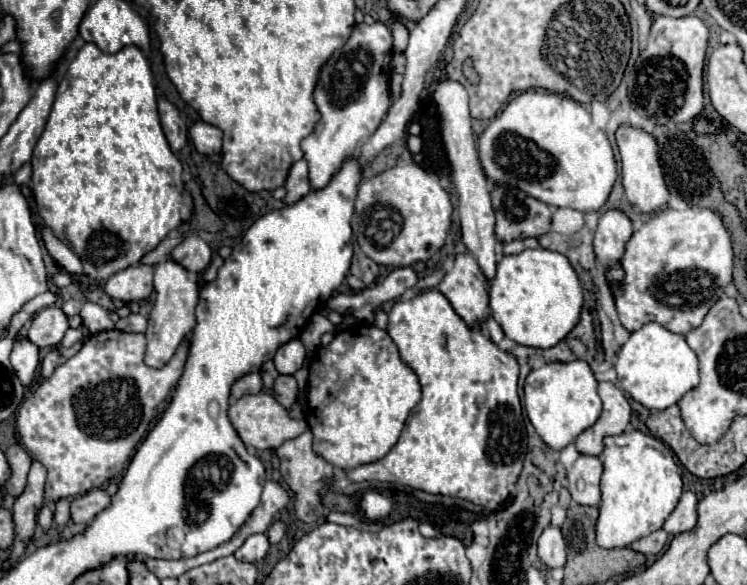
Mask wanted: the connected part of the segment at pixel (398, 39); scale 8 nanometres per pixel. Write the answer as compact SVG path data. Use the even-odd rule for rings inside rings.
M394 12L392 14L392 26L390 26L390 32L392 32L392 38L394 38L394 44L392 44L392 48L394 48L394 54L404 54L404 50L406 50L406 44L408 44L408 28L406 28L406 24L402 22L402 18Z

